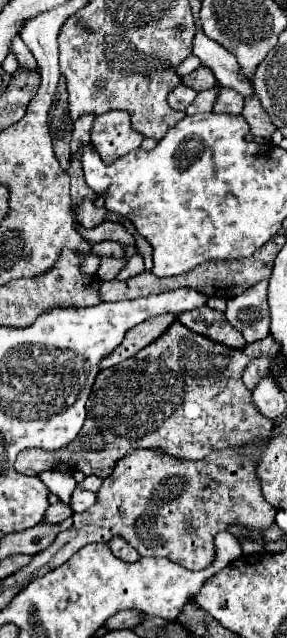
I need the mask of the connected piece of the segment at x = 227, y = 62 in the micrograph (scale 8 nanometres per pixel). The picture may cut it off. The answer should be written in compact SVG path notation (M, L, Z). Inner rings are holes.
M203 28L195 30L193 54L201 60L201 64L205 64L207 68L213 70L213 74L221 86L235 88L243 96L251 94L253 88L249 86L249 82L245 82L245 76L241 74L237 58L233 58L233 54L229 54L221 44L211 40L203 32Z

